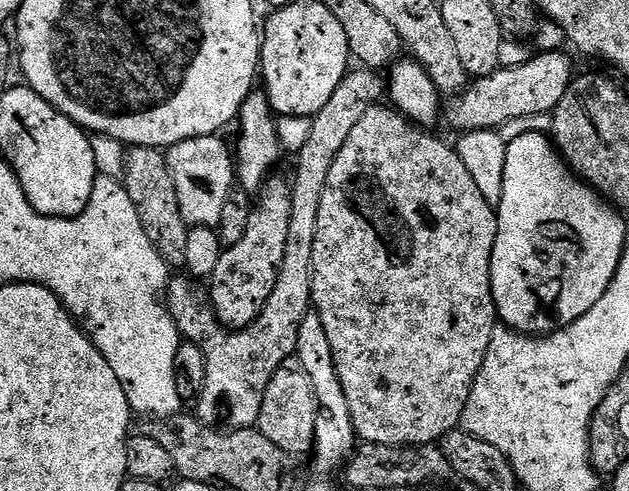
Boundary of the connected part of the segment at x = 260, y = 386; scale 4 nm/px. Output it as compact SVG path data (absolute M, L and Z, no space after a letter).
M362 66L348 71L341 86L333 90L333 98L311 121L309 139L294 157L295 180L291 184L291 238L287 241L285 258L277 278L277 286L264 306L258 320L247 328L232 330L217 318L211 305L211 294L206 283L190 275L176 275L168 283L165 293L167 311L175 319L179 335L188 344L195 344L205 354L205 386L197 401L197 415L205 424L220 430L255 428L259 422L265 390L273 374L283 363L295 356L297 330L305 322L305 314L312 311L311 263L313 238L317 238L317 210L321 210L321 194L329 182L333 161L345 146L353 126L371 107L378 105L385 96L385 80L378 71Z

